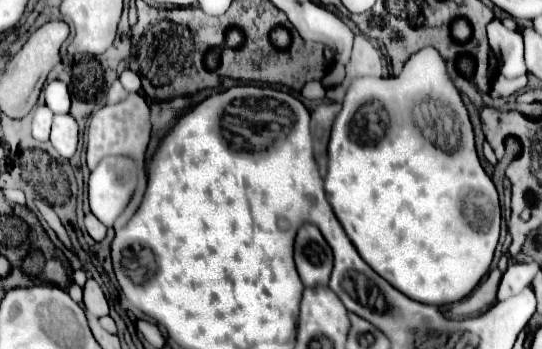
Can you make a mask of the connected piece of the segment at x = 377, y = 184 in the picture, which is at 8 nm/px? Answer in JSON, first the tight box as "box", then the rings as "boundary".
{"box":[325,48,501,306],"boundary":[[[423,48],[415,56],[421,58],[423,78],[435,82],[439,98],[455,102],[453,112],[459,114],[463,126],[461,148],[455,154],[443,152],[443,158],[427,158],[423,166],[419,162],[403,162],[395,154],[395,146],[391,146],[395,142],[395,130],[399,130],[395,106],[381,94],[375,94],[379,92],[379,78],[357,78],[349,86],[331,130],[325,190],[343,230],[361,258],[381,278],[405,296],[411,296],[411,300],[443,306],[463,300],[489,272],[499,240],[501,210],[493,194],[495,210],[491,210],[491,230],[471,230],[463,222],[463,210],[459,210],[459,202],[463,202],[459,158],[479,162],[469,114],[439,52],[435,48]]]}

